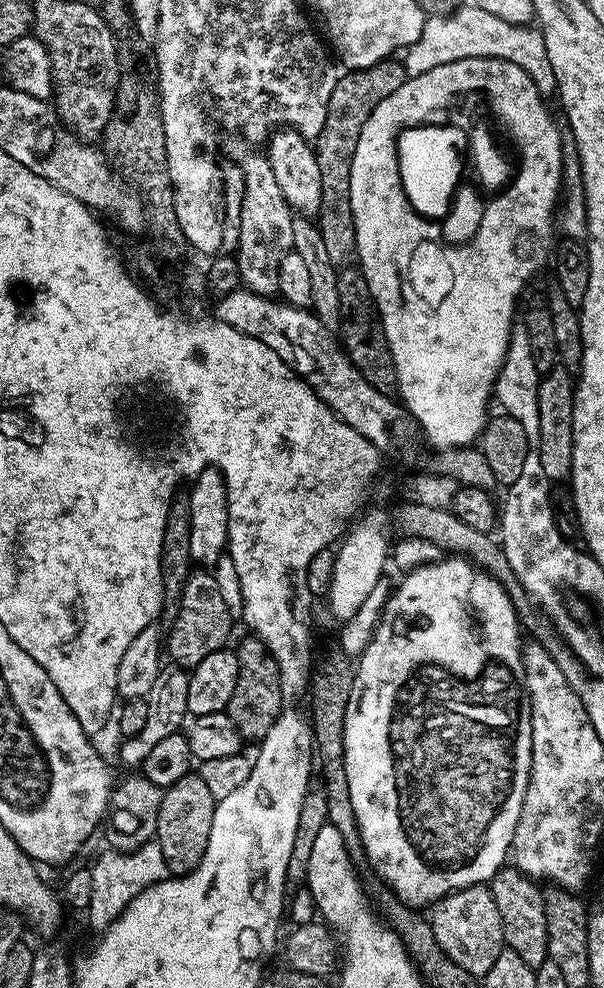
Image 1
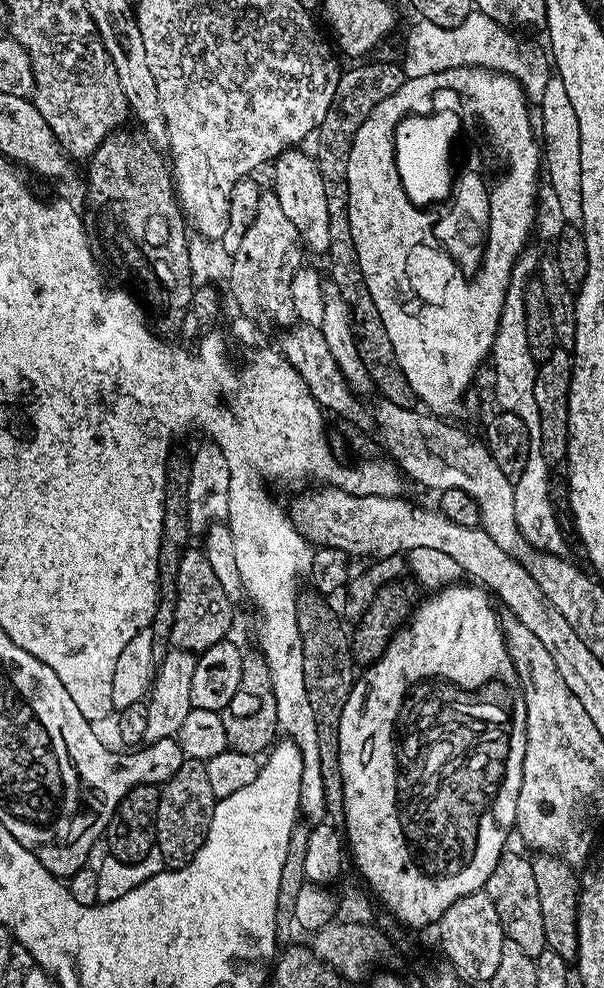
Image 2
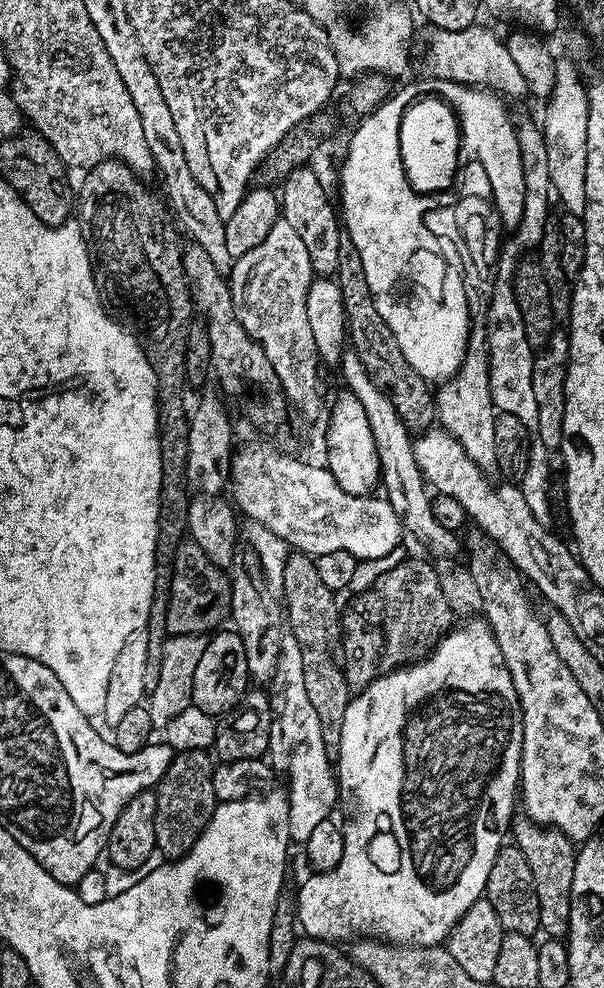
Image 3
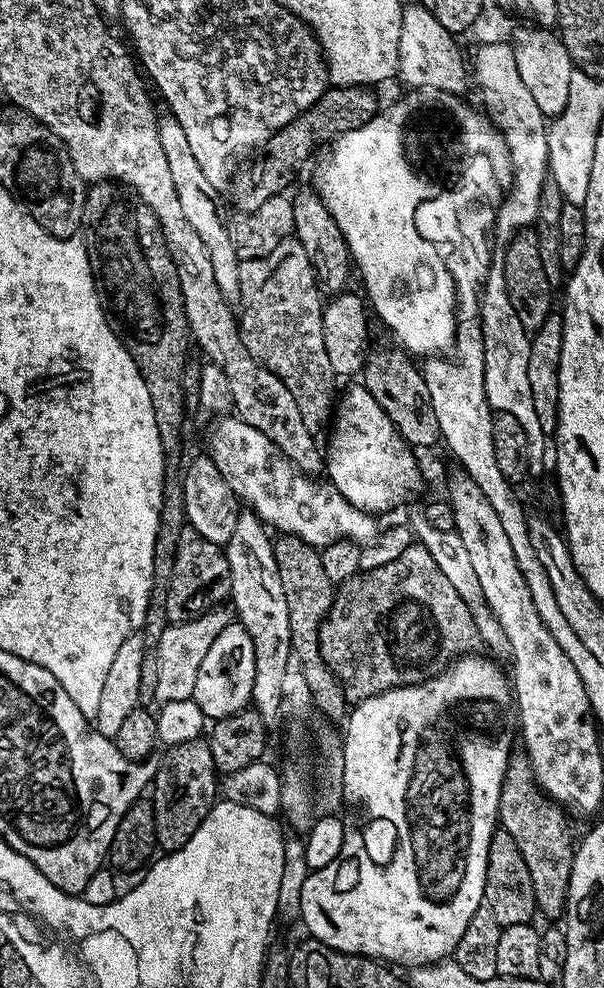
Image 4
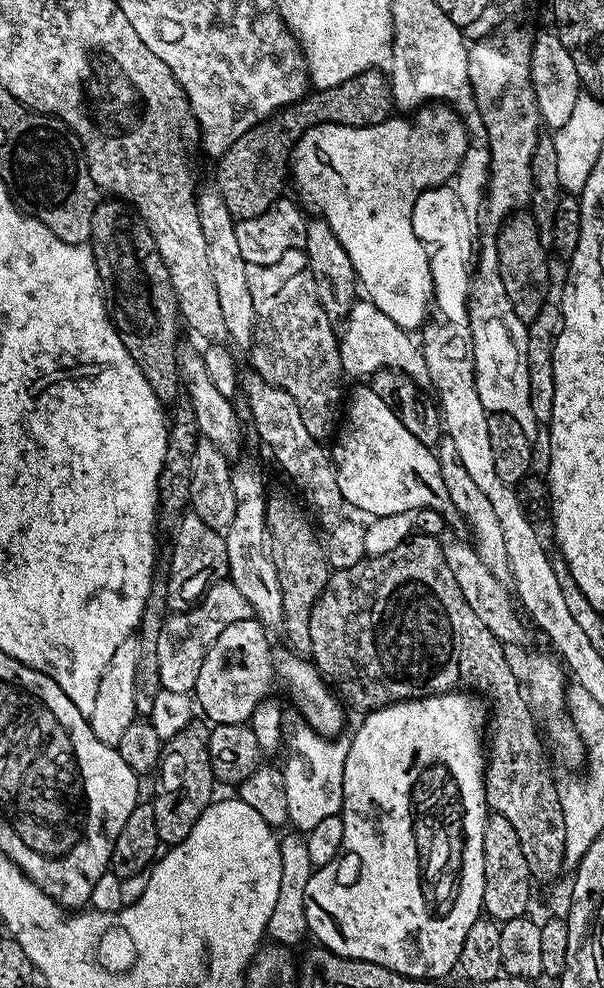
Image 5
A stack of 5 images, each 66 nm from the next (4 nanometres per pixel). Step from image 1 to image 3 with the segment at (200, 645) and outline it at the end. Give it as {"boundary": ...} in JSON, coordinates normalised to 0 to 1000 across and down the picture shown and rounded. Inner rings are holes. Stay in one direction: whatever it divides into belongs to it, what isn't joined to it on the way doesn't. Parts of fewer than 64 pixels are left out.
{"boundary":[[[306,545],[288,565],[285,600],[275,621],[278,643],[323,644],[343,641],[343,636],[363,637],[369,633],[364,631],[379,627],[382,618],[384,592],[373,576],[354,573],[354,569],[341,565],[334,553],[323,551],[316,545]]]}

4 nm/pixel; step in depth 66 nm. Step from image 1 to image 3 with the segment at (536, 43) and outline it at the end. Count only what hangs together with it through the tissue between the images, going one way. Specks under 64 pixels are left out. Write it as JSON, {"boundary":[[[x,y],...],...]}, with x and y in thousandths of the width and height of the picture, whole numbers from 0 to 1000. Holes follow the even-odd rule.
{"boundary":[[[783,26],[757,32],[717,31],[709,40],[709,54],[702,61],[717,78],[725,81],[750,81],[755,85],[800,87],[808,91],[836,89],[848,97],[876,96],[871,79],[864,79],[864,71],[858,71],[851,59],[844,59],[844,51],[833,39],[826,40],[808,28]]]}

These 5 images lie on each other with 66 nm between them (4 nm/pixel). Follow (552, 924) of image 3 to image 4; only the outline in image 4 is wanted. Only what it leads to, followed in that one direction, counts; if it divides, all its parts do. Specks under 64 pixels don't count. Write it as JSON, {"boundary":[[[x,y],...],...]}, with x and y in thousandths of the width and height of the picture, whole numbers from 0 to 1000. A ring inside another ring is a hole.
{"boundary":[[[849,764],[843,768],[828,801],[825,834],[833,842],[851,848],[851,852],[858,852],[871,881],[877,881],[887,918],[892,926],[901,926],[907,933],[925,932],[940,918],[950,861],[950,846],[947,850],[947,838],[940,835],[940,829],[942,823],[887,795],[881,772],[874,770],[873,764]]]}

